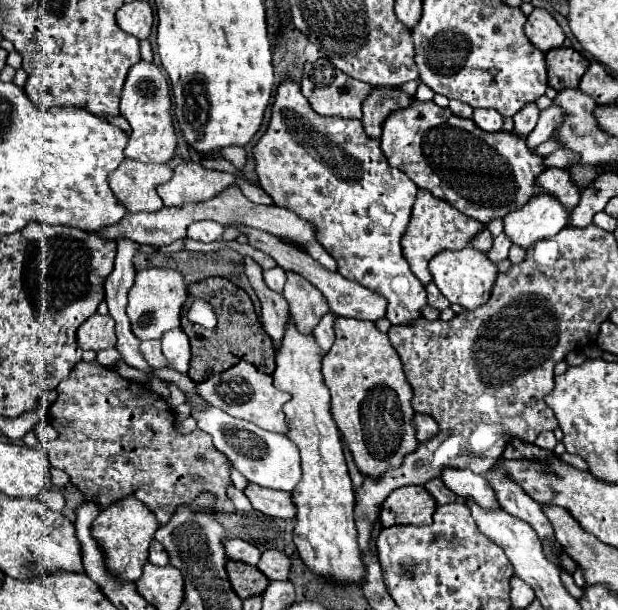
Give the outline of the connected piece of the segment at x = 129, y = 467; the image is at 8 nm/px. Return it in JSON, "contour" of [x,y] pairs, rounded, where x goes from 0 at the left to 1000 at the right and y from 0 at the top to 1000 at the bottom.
{"contour":[[[125,593],[112,616],[92,633],[92,656],[83,666],[83,698],[95,708],[95,718],[73,728],[73,744],[86,767],[99,767],[115,793],[134,807],[138,820],[154,823],[163,836],[180,826],[215,813],[225,816],[254,849],[257,859],[270,859],[290,830],[309,830],[325,807],[341,807],[348,823],[345,839],[383,839],[367,816],[374,790],[371,754],[345,731],[341,715],[328,705],[309,711],[286,708],[280,669],[235,630],[202,623],[183,603],[170,603],[160,593]]]}

